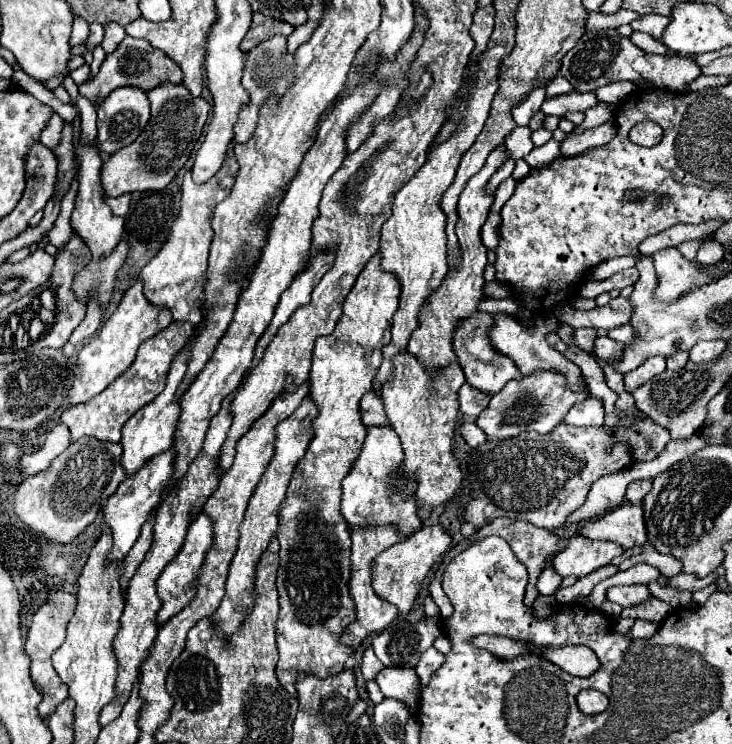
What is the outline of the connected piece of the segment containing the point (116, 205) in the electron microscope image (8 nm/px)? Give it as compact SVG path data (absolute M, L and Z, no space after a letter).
M121 195L121 197L105 197L107 205L111 207L111 211L119 217L125 217L127 211L129 211L129 195Z

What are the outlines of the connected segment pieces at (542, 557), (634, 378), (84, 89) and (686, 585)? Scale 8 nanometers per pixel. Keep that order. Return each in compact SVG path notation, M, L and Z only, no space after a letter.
M495 519L493 523L489 523L489 525L485 525L483 529L479 529L473 537L469 537L469 539L465 539L461 545L455 545L447 555L445 555L445 559L443 559L443 565L447 565L457 553L461 553L467 545L471 545L471 543L477 543L477 541L481 541L481 539L485 539L485 537L489 537L489 535L497 535L497 537L503 537L507 543L509 543L509 547L511 547L511 551L515 553L515 557L527 567L527 571L529 571L529 583L527 583L527 593L525 593L525 605L527 607L533 607L533 601L539 597L539 593L537 593L537 589L535 589L535 581L537 581L537 577L539 577L539 573L547 567L547 561L549 561L549 557L553 557L555 553L559 553L559 551L563 551L563 547L561 547L561 537L559 535L553 535L551 531L545 531L545 529L539 529L539 527L535 527L535 525L531 525L531 523L527 523L527 521L505 521L505 519Z
M653 355L645 363L641 363L637 369L633 369L631 373L625 373L625 389L631 393L633 389L637 389L639 385L647 383L651 377L663 371L665 371L665 357Z
M125 37L119 43L119 49L115 49L115 53L107 55L97 77L91 81L85 81L83 85L79 85L79 93L83 97L87 97L93 105L99 99L105 99L113 89L123 87L123 85L139 85L139 89L155 89L157 85L163 83L179 83L181 81L181 71L177 65L173 65L173 61L159 49L151 47L145 39L135 39L135 37Z
M679 573L679 575L675 575L675 577L671 577L669 581L667 581L667 587L675 587L675 589L679 589L679 591L697 591L697 589L703 589L705 585L709 585L711 581L715 581L715 573L711 573L711 575L707 575L705 579L697 579L697 577L693 577L693 575L687 575L687 573Z

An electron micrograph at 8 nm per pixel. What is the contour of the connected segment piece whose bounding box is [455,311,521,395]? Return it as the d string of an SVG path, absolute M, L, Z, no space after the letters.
M477 311L471 317L467 317L467 321L463 321L459 331L455 333L455 353L457 353L459 361L463 361L461 367L465 371L467 383L473 385L475 389L481 389L481 391L493 395L507 381L521 379L521 373L519 373L517 365L509 357L503 357L495 347L491 347L491 341L489 341L491 325L493 325L493 315L489 315L489 313Z

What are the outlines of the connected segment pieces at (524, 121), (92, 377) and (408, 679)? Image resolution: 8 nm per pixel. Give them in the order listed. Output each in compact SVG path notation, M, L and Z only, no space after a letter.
M539 87L531 93L531 97L527 97L527 101L523 101L523 105L517 105L513 109L513 119L517 121L517 125L529 125L529 121L539 111L543 101L545 101L545 87Z
M137 279L133 283L133 287L129 287L125 291L115 313L99 329L99 335L95 333L89 339L89 343L79 351L77 369L73 371L73 385L69 389L71 405L85 403L91 397L99 395L115 377L119 377L133 363L135 353L145 339L153 337L155 333L159 333L161 329L165 329L173 323L171 311L167 307L161 307L161 305L151 305L145 299L145 295L141 293L141 285L143 285L143 281Z
M391 667L391 669L383 669L375 681L385 697L397 699L403 705L407 705L411 715L417 713L419 687L421 687L417 673L411 673L411 669L405 667Z

